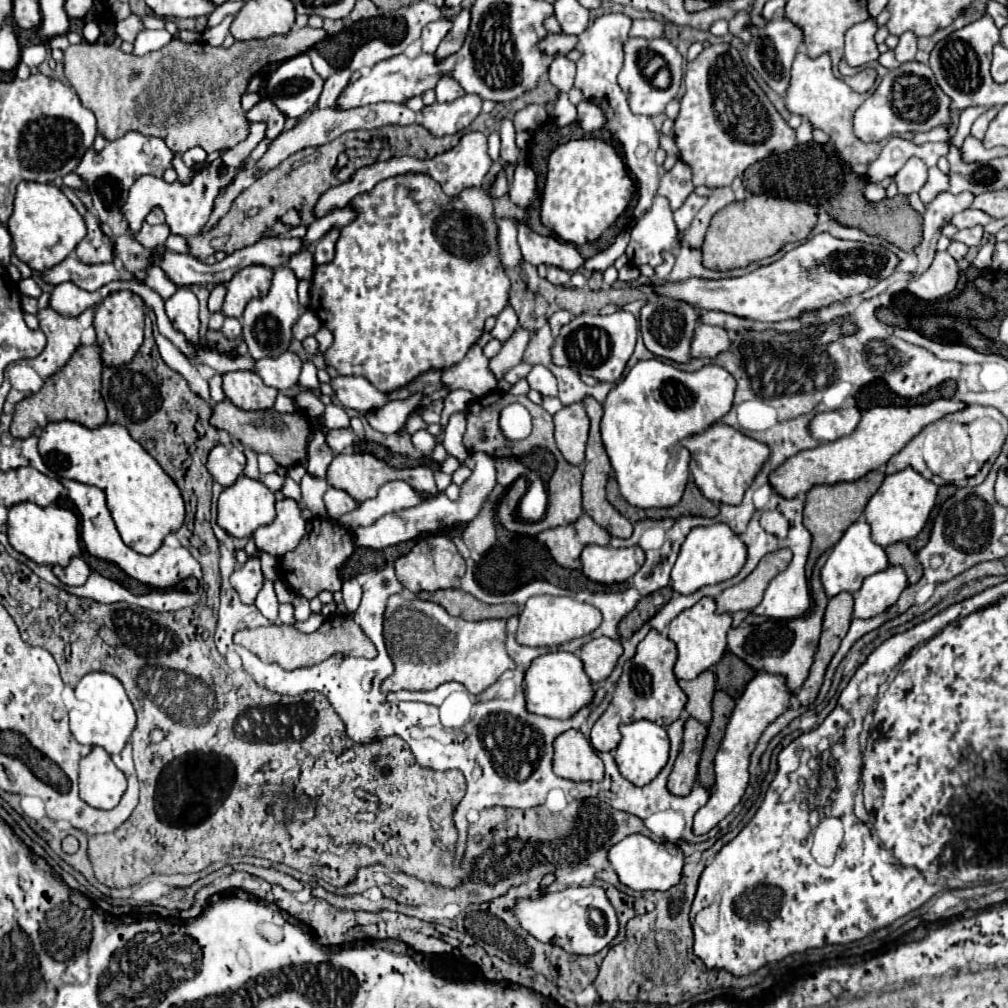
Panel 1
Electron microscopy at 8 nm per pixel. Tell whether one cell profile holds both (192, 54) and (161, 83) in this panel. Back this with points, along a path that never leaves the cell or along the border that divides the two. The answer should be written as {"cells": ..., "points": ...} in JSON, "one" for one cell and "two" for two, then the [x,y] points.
{"cells":"one","points":[[174,70]]}

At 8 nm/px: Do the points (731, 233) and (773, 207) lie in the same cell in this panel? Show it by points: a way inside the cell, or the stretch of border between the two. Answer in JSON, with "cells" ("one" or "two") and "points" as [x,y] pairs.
{"cells":"one","points":[[758,233]]}

